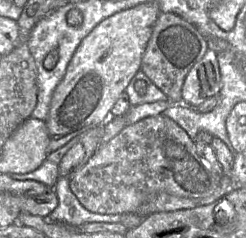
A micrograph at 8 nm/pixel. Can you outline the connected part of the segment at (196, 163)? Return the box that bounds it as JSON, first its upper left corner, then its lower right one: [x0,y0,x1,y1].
[66,114,222,214]

